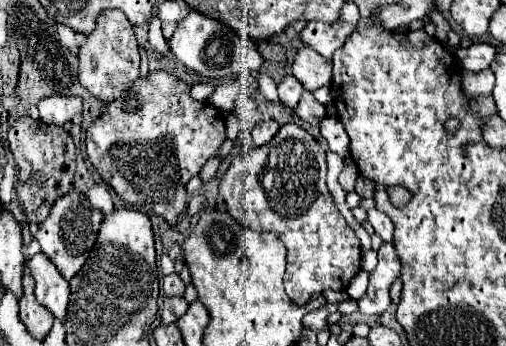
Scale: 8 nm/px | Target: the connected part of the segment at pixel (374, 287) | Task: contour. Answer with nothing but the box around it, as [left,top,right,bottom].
[359,242,401,316]

